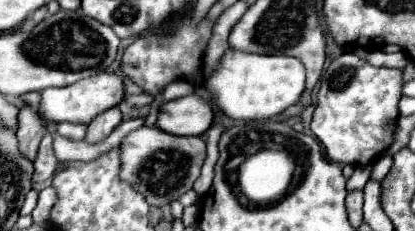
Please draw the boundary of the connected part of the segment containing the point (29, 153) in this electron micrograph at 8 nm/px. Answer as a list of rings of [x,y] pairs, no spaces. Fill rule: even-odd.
[[[23,106],[19,110],[19,130],[17,130],[17,140],[19,140],[19,152],[27,160],[35,160],[35,154],[39,150],[41,138],[45,136],[45,120],[39,116],[39,112],[31,106]]]

